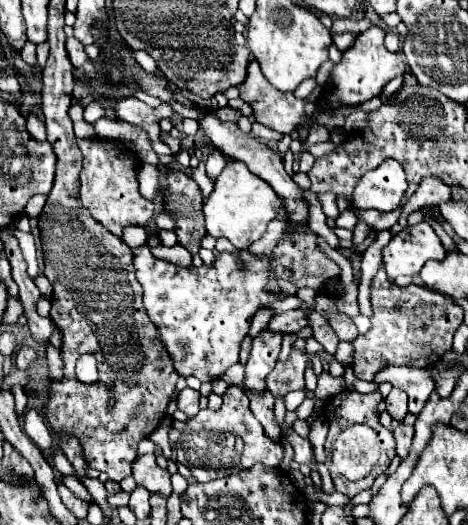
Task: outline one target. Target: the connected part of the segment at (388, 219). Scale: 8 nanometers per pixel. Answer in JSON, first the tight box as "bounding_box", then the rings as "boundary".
{"bounding_box":[357,205,402,231],"boundary":[[[400,205],[399,208],[391,211],[391,213],[382,213],[374,209],[363,209],[363,211],[357,211],[357,217],[359,217],[359,221],[367,223],[371,229],[383,231],[383,229],[389,229],[395,221],[398,221],[402,206]]]}

